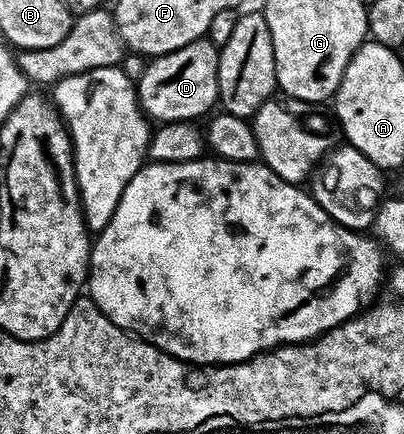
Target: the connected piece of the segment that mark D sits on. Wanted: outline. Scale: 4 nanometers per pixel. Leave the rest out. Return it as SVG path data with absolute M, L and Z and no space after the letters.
M207 37L195 39L182 49L155 56L138 81L140 107L144 114L157 124L196 121L201 118L199 115L207 116L213 110L211 107L217 106L220 97L219 64L220 52Z

